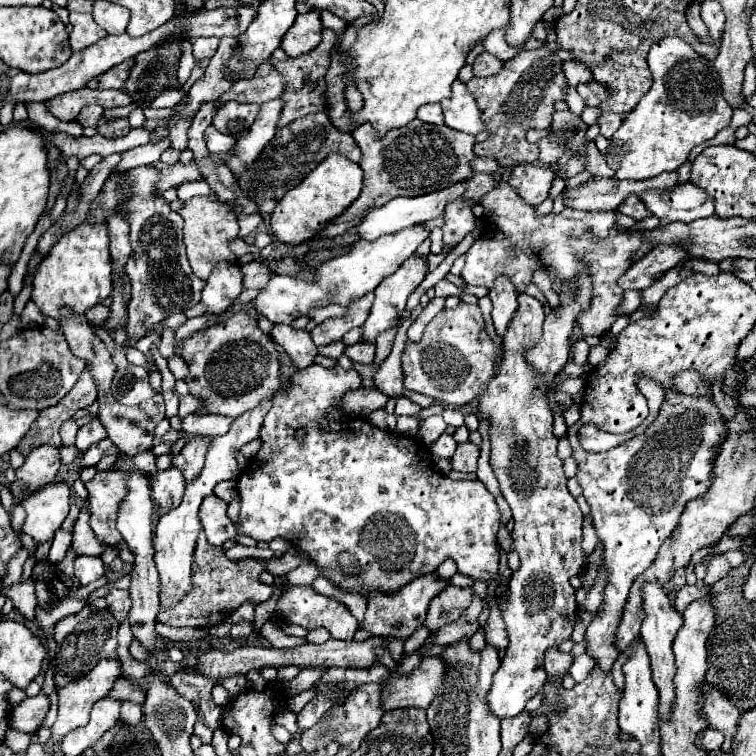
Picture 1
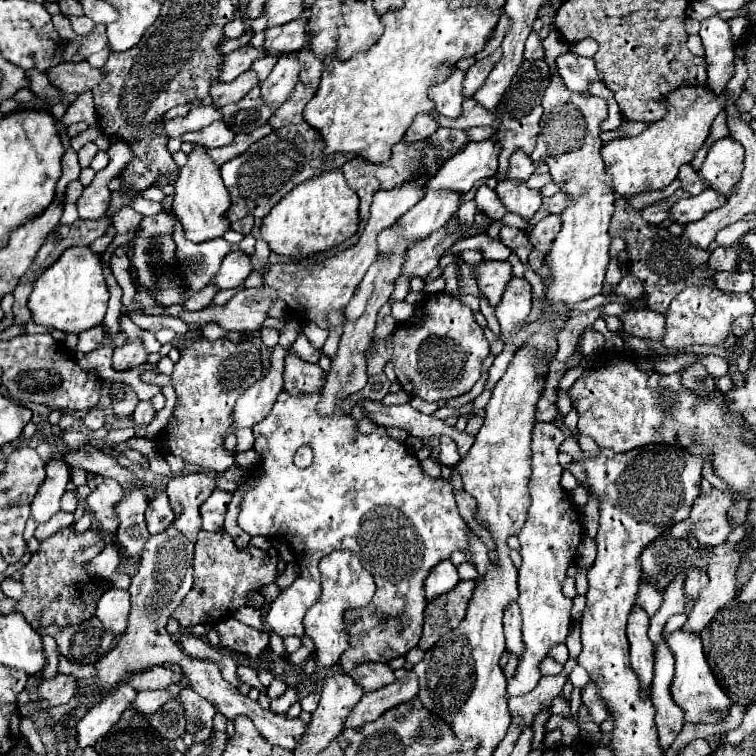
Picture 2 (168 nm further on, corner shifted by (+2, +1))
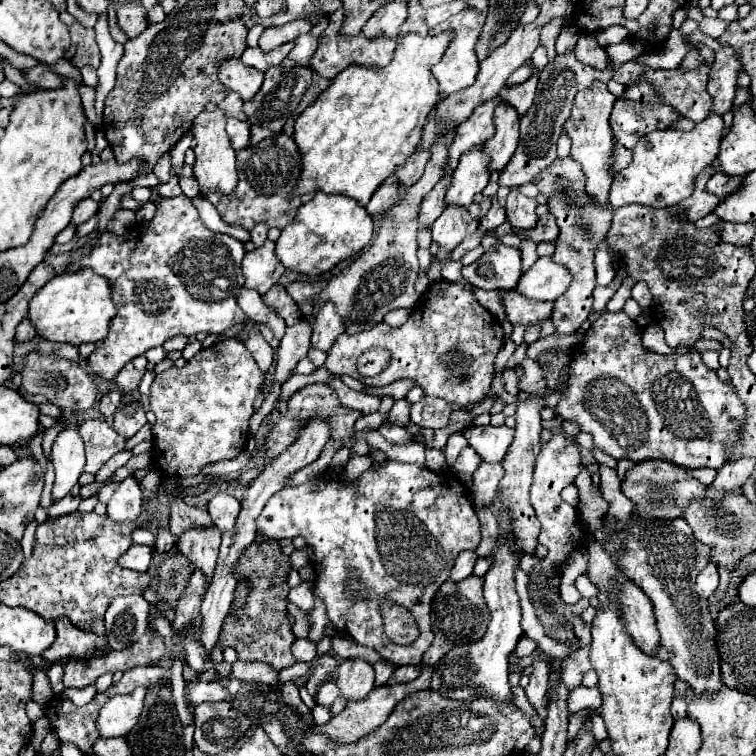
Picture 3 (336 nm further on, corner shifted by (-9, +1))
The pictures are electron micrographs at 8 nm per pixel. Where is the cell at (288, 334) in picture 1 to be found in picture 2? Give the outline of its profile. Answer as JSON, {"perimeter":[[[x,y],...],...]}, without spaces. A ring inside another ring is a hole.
{"perimeter":[[[286,348],[286,366],[284,366],[284,390],[288,392],[312,392],[320,384],[322,368],[318,364],[304,362],[292,348]]]}

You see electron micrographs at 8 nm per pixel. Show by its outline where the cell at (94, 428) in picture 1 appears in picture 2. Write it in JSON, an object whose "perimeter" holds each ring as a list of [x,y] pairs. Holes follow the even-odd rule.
{"perimeter":[[[100,408],[90,410],[84,418],[84,424],[86,424],[88,430],[100,430],[104,426],[104,412]]]}

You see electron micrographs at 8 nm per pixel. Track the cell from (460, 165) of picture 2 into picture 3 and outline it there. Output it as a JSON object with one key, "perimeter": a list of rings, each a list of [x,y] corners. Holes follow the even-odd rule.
{"perimeter":[[[511,104],[495,108],[495,136],[487,140],[485,152],[491,156],[491,170],[503,170],[519,142],[519,114]]]}

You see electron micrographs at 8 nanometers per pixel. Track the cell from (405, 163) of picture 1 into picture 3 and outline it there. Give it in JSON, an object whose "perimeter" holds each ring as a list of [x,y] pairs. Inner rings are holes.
{"perimeter":[[[391,176],[391,178],[387,178],[381,186],[379,186],[379,190],[373,194],[373,198],[371,198],[371,202],[365,206],[365,210],[369,212],[369,214],[383,214],[383,212],[387,212],[387,208],[391,208],[395,202],[397,202],[397,192],[395,192],[395,178]]]}

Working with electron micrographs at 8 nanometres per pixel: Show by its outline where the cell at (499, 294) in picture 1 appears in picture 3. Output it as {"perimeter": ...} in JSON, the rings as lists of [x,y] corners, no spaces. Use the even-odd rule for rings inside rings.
{"perimeter":[[[501,242],[485,250],[483,256],[473,264],[463,266],[463,278],[481,290],[513,288],[519,276],[521,276],[519,248],[505,246]]]}

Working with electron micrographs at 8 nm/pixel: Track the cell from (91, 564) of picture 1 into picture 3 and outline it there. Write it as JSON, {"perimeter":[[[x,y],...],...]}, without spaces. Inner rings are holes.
{"perimeter":[[[133,544],[121,558],[119,558],[119,566],[121,568],[129,568],[129,570],[137,570],[137,572],[145,572],[151,564],[153,558],[153,548],[151,546],[141,546],[141,544]]]}

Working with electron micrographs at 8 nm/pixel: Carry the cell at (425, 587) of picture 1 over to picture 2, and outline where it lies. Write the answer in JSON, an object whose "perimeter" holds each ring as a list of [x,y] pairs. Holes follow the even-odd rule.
{"perimeter":[[[442,560],[426,576],[426,582],[424,582],[426,602],[432,602],[436,596],[450,592],[458,582],[460,582],[460,578],[458,578],[456,566],[450,560]]]}

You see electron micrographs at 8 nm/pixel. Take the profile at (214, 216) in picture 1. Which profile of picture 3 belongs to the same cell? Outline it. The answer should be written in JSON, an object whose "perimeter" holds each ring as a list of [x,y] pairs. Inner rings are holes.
{"perimeter":[[[211,110],[211,112],[201,112],[195,118],[195,124],[191,128],[193,138],[197,140],[195,146],[195,166],[193,174],[201,186],[201,194],[207,192],[221,192],[221,194],[231,194],[237,184],[237,168],[235,168],[235,150],[231,148],[231,140],[225,132],[225,122],[227,116],[223,110]]]}

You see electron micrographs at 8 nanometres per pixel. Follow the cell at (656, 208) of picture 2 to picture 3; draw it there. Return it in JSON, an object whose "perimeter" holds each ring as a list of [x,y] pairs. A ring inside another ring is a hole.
{"perimeter":[[[705,168],[705,170],[697,176],[695,192],[693,192],[689,198],[685,198],[687,218],[689,218],[691,222],[695,222],[695,220],[699,220],[699,218],[703,218],[703,216],[707,216],[707,214],[711,214],[711,212],[719,206],[719,202],[721,202],[721,198],[717,198],[715,194],[709,194],[707,188],[705,188],[707,180],[709,180],[713,174],[715,174],[715,172],[713,172],[711,168]]]}

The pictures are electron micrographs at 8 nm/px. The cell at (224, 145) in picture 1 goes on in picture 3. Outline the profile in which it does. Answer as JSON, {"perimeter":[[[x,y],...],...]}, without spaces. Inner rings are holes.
{"perimeter":[[[229,118],[227,120],[227,134],[229,134],[235,150],[241,150],[241,148],[249,146],[249,138],[251,138],[249,122],[241,122],[241,120]]]}

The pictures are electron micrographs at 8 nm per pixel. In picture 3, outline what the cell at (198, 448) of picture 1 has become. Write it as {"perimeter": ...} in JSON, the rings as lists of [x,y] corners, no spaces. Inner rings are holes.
{"perimeter":[[[195,528],[193,532],[187,532],[187,536],[179,538],[177,552],[187,558],[187,562],[193,566],[193,570],[201,570],[207,580],[211,580],[215,572],[215,560],[219,554],[221,544],[221,532],[219,528]]]}

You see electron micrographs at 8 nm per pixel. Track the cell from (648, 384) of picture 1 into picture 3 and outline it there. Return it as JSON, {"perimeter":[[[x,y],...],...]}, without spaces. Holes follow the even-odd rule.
{"perimeter":[[[605,310],[585,332],[573,354],[569,380],[555,406],[555,414],[567,422],[575,422],[581,432],[589,432],[595,446],[615,460],[629,458],[633,462],[645,462],[659,458],[683,468],[719,470],[727,460],[727,440],[739,436],[745,408],[739,396],[735,396],[735,388],[721,382],[717,374],[703,364],[699,352],[661,356],[645,350],[637,324],[625,312]]]}

